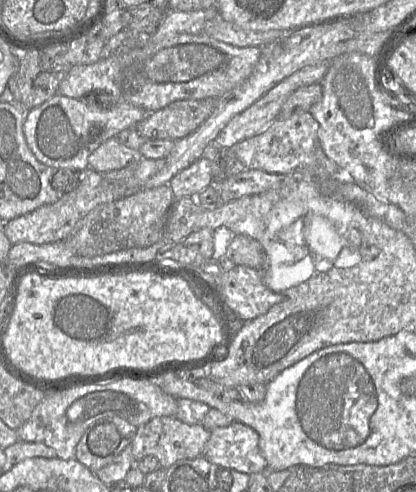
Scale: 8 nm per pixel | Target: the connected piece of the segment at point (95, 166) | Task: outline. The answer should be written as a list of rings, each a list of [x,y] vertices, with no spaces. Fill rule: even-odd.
[[[116,137],[103,142],[88,158],[88,168],[99,173],[120,170],[135,164],[142,156],[138,151],[121,144]]]

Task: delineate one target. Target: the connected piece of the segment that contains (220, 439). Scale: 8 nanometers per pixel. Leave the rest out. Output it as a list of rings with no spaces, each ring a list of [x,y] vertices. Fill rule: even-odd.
[[[238,421],[210,431],[203,456],[219,468],[245,474],[267,473],[267,462],[259,449],[255,430]]]

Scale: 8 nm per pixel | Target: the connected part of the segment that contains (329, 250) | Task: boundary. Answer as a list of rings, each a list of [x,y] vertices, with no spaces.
[[[307,214],[304,217],[304,236],[314,259],[334,261],[342,249],[341,239],[334,226],[321,215]]]

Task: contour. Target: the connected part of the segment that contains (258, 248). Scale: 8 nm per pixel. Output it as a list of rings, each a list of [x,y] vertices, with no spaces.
[[[234,235],[224,256],[236,265],[263,270],[267,266],[267,256],[261,244],[245,235]]]

